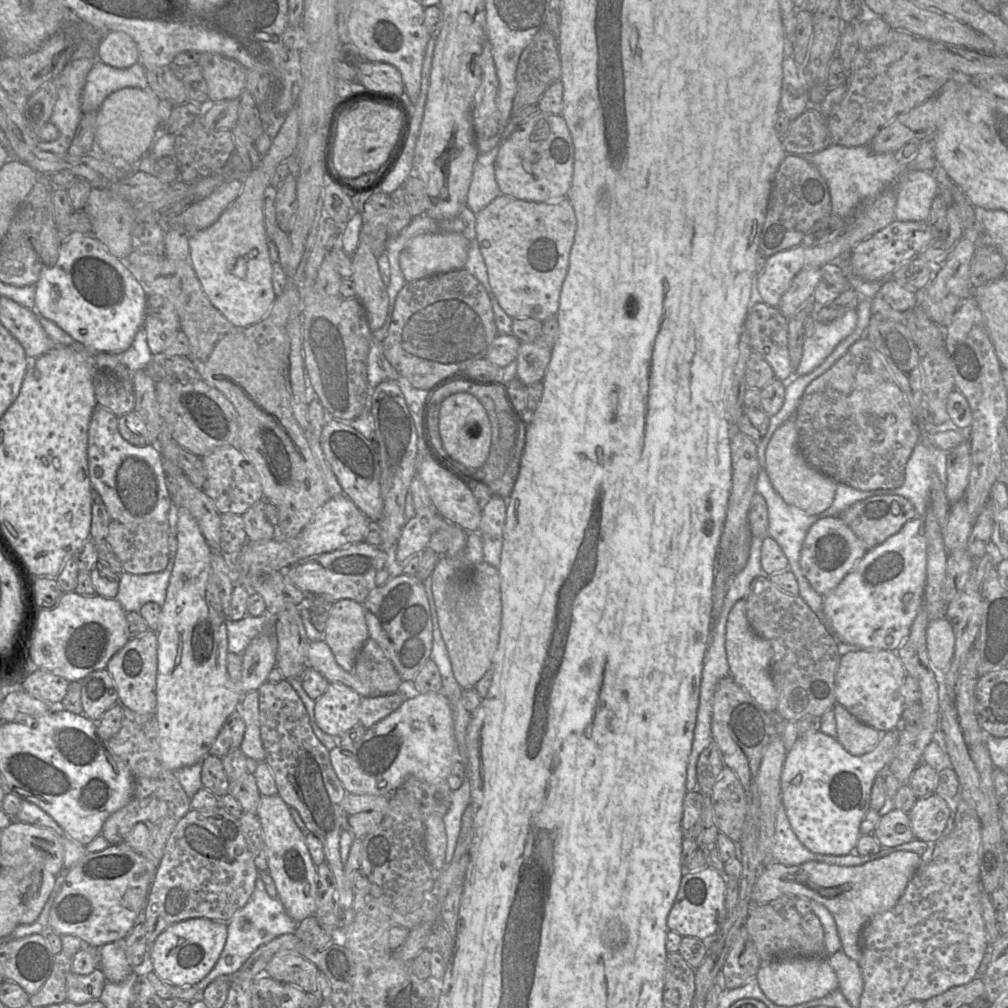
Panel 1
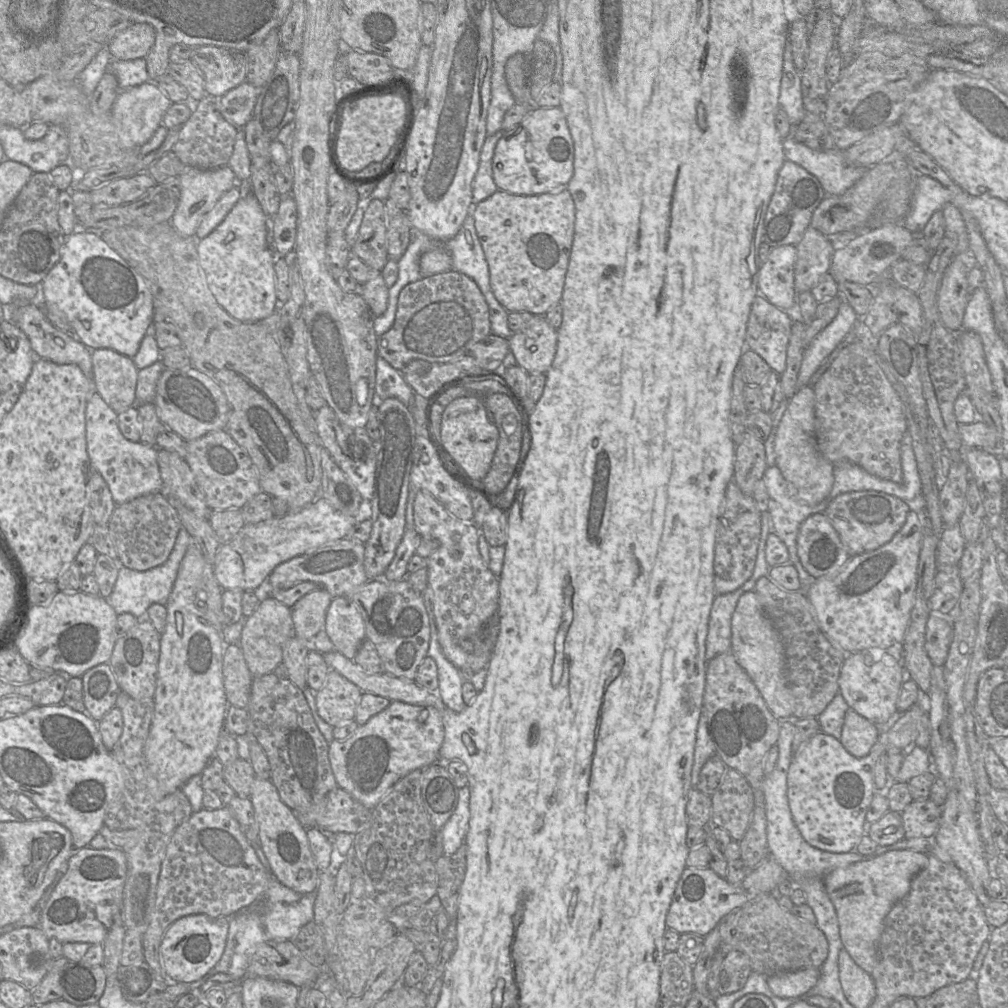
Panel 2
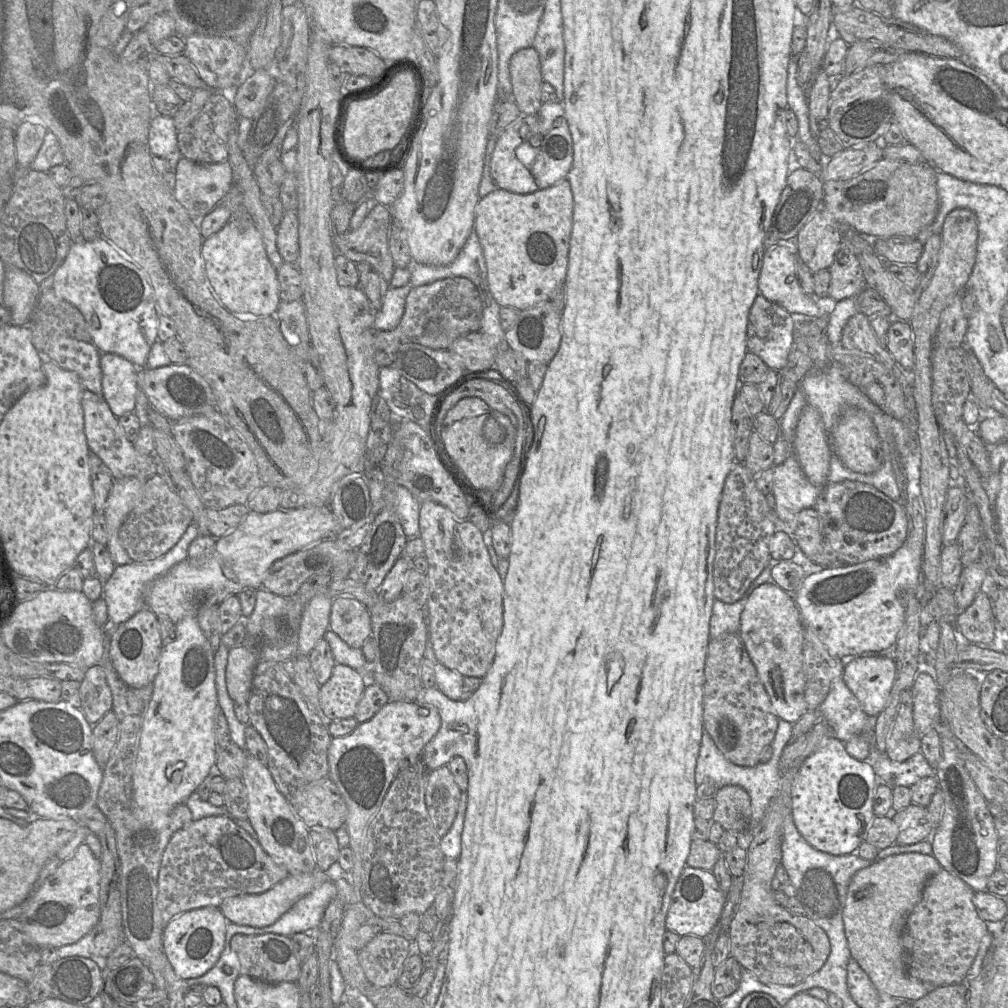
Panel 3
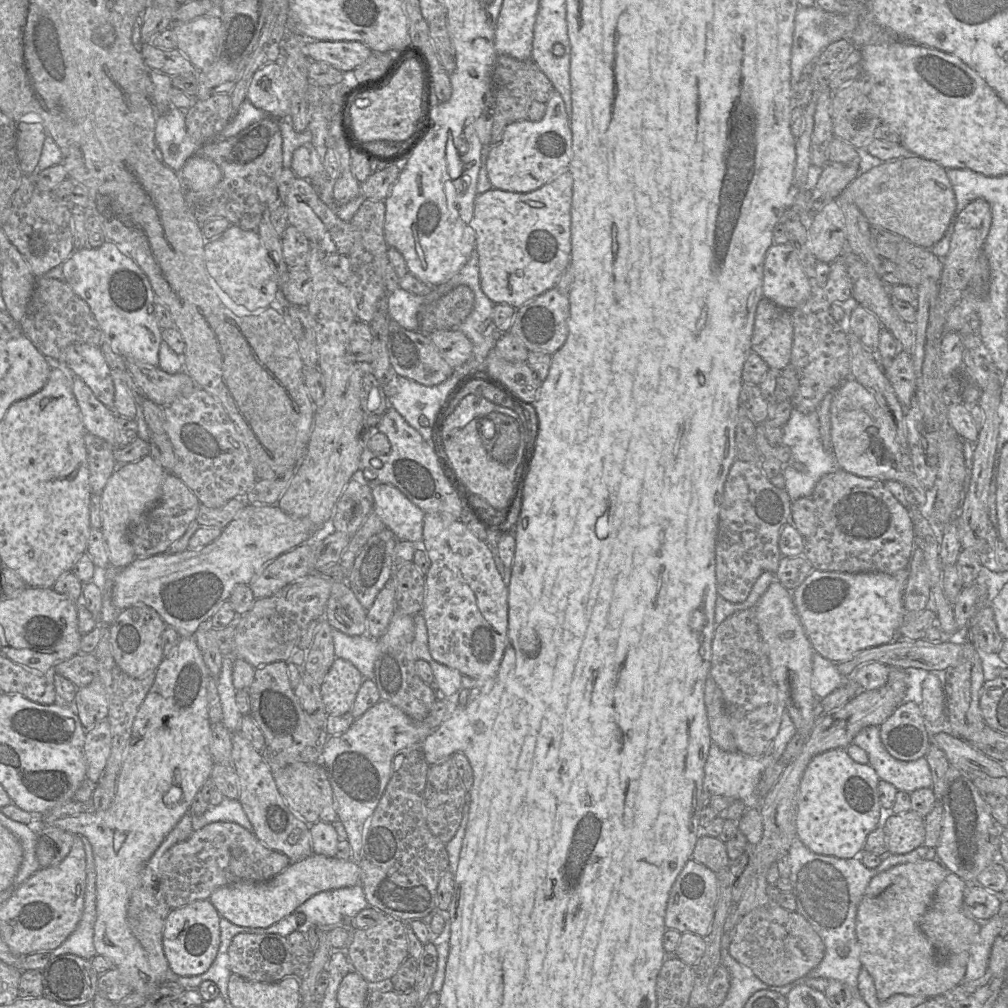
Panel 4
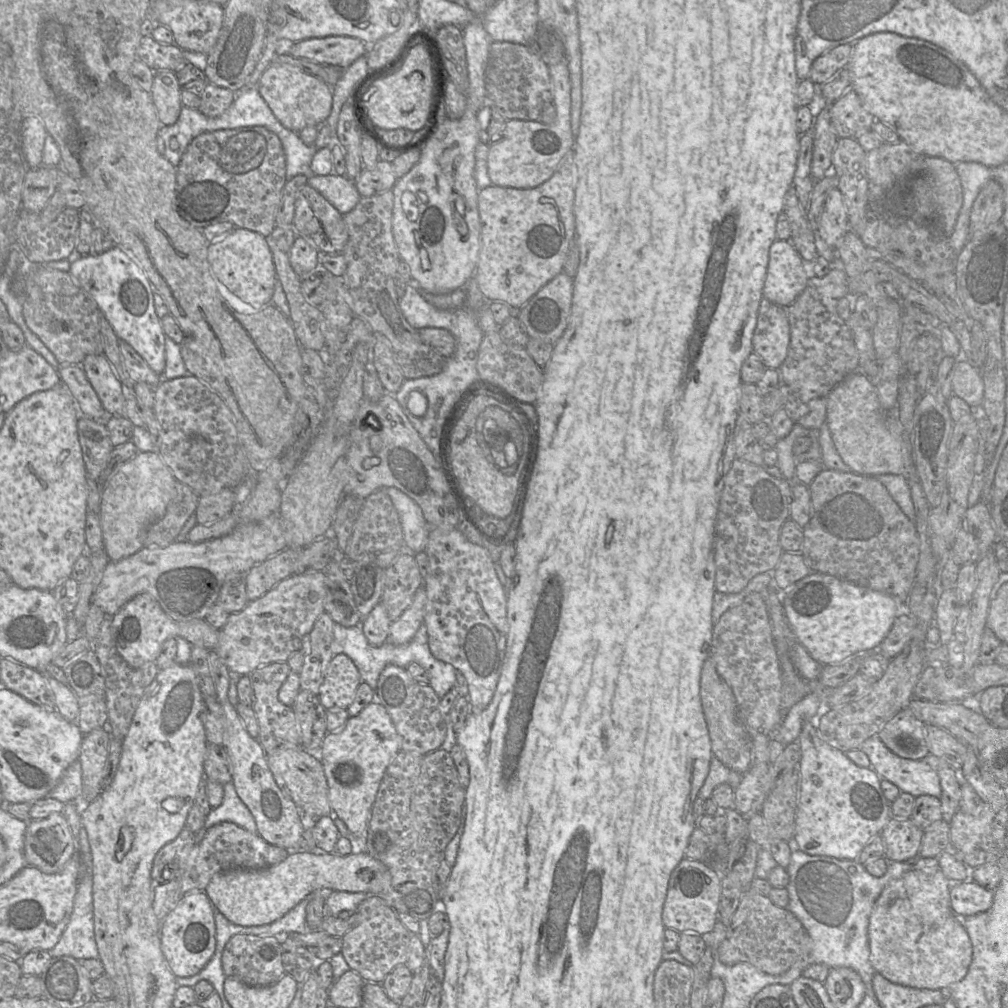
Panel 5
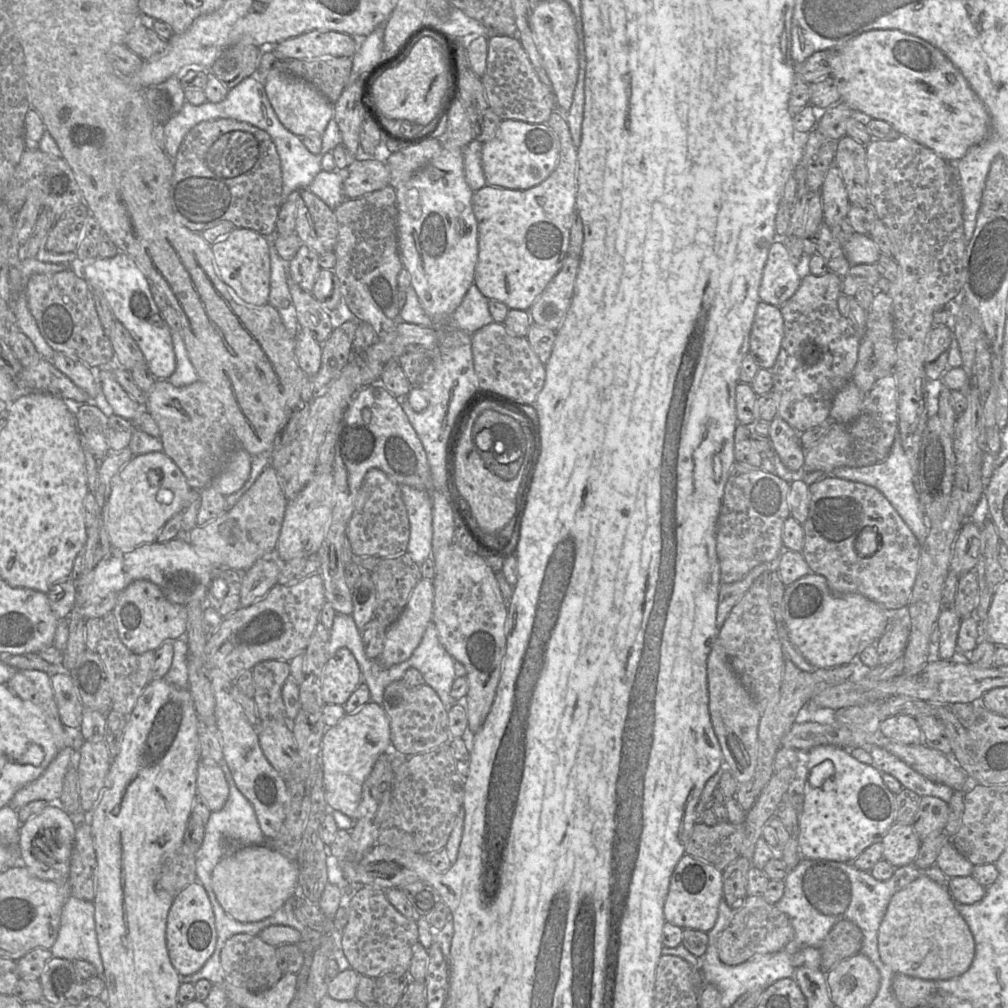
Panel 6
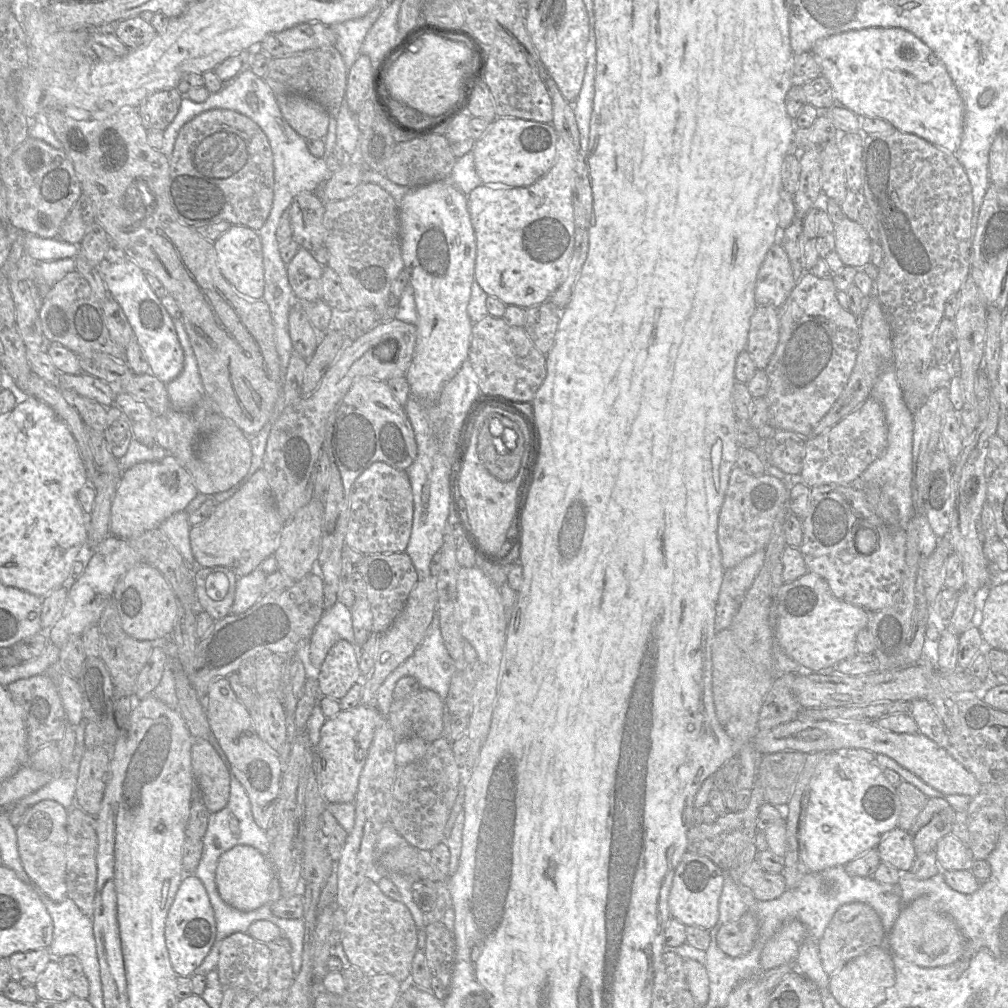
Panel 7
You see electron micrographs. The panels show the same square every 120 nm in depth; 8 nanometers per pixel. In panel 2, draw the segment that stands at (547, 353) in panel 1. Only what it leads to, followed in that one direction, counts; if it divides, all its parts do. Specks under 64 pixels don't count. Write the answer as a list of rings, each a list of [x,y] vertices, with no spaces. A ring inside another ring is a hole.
[[[532,316],[526,327],[511,333],[508,341],[516,365],[529,374],[545,374],[555,357],[558,335],[544,316]]]

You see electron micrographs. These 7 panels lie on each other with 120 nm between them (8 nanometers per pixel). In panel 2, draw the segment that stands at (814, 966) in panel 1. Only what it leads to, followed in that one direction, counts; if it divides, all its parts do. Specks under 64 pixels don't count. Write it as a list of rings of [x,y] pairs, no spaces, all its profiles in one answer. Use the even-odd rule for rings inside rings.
[[[804,969],[766,975],[773,994],[780,998],[795,998],[805,995],[820,977],[820,969]]]

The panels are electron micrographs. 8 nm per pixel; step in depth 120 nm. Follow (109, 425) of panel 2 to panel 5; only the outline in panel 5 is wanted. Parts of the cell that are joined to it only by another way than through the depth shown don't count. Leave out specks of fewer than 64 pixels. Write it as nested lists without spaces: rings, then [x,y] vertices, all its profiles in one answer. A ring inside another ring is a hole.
[[[60,365],[57,371],[61,383],[75,400],[80,416],[89,417],[107,426],[109,414],[104,409],[81,365]]]

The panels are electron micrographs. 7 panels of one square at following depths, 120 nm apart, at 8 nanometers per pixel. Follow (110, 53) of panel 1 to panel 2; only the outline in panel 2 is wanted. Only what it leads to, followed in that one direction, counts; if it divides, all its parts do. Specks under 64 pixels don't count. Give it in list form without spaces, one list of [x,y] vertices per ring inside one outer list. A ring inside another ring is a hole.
[[[133,23],[118,33],[107,48],[117,60],[144,58],[155,42],[155,29],[148,23]]]

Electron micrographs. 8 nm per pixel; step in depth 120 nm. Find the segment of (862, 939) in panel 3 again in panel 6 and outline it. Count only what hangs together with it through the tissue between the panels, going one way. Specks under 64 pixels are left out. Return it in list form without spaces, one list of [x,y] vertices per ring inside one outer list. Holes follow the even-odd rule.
[[[926,876],[893,894],[878,930],[882,962],[896,974],[932,981],[952,979],[966,972],[975,956],[975,942],[954,902],[947,888]]]

